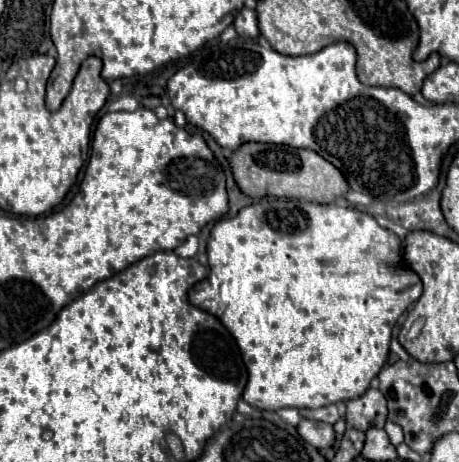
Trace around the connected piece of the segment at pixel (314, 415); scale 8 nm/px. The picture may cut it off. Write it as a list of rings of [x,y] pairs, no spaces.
[[[328,405],[328,407],[322,407],[322,409],[300,409],[300,415],[306,417],[306,419],[316,419],[316,421],[330,423],[330,425],[334,425],[340,419],[340,413],[338,413],[336,405]]]

